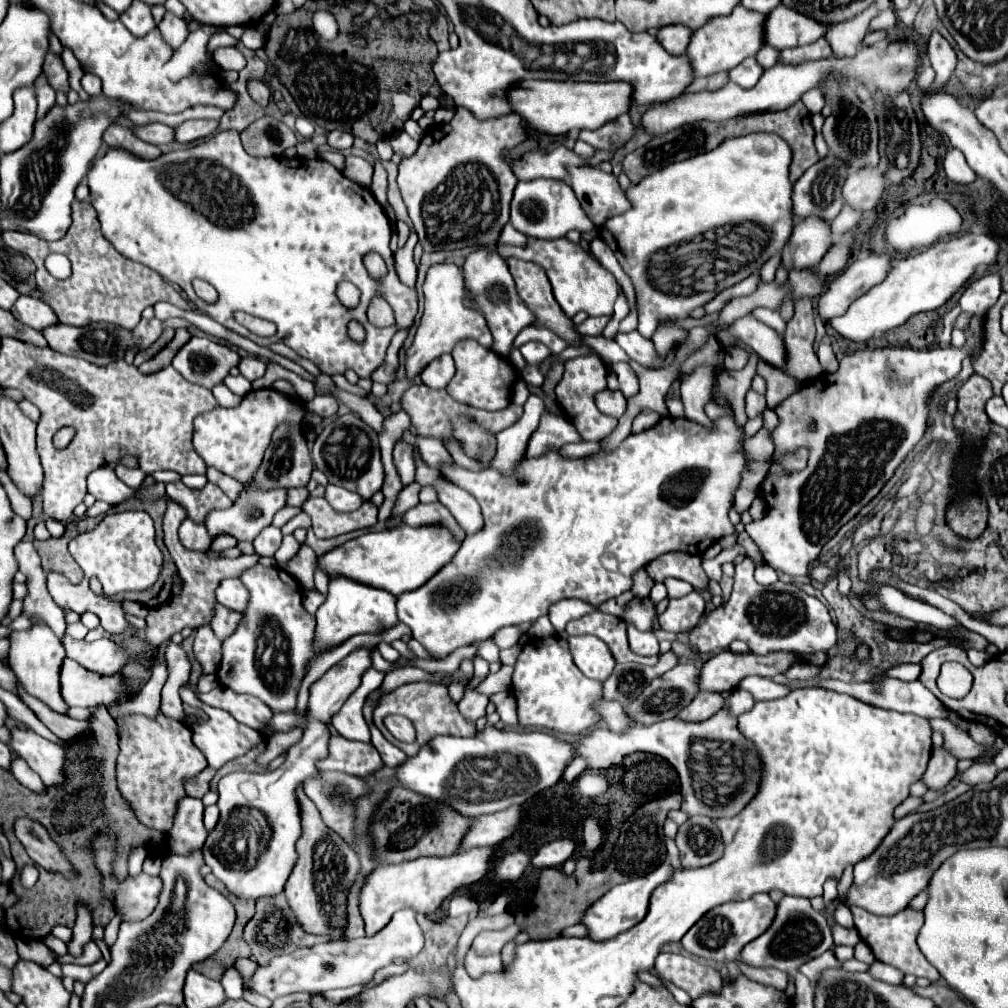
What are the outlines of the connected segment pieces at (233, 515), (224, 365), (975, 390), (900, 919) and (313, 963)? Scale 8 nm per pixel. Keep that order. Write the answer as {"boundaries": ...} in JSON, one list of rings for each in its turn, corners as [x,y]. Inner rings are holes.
{"boundaries":[[[[241,496],[231,508],[209,514],[205,526],[213,538],[225,532],[237,540],[253,542],[257,532],[271,524],[281,506],[285,506],[285,496]]],[[[193,336],[173,358],[173,368],[185,380],[211,390],[225,380],[231,366],[237,366],[239,360],[239,354],[229,346]]],[[[973,374],[967,382],[963,382],[963,386],[959,388],[959,410],[955,414],[955,426],[963,432],[963,434],[977,434],[985,436],[985,432],[989,430],[989,418],[985,414],[985,402],[993,396],[993,390],[989,388],[989,382],[979,376]]],[[[851,908],[851,912],[853,912],[853,918],[855,918],[855,928],[861,934],[861,940],[865,940],[871,946],[871,950],[873,950],[873,954],[879,962],[893,966],[893,968],[901,970],[903,974],[923,976],[923,978],[929,978],[931,982],[939,980],[939,972],[927,962],[927,958],[921,954],[921,950],[917,946],[917,934],[923,926],[923,914],[909,910],[909,908],[901,910],[895,916],[887,916],[887,918],[869,914],[863,908]]],[[[399,910],[391,922],[379,930],[375,936],[363,936],[357,940],[331,940],[321,942],[309,948],[299,948],[291,954],[273,958],[267,966],[259,966],[251,986],[275,1000],[277,996],[285,996],[291,992],[327,992],[335,988],[349,988],[355,984],[367,984],[373,980],[379,968],[393,964],[395,960],[411,960],[423,950],[425,938],[415,922],[413,910]]]]}

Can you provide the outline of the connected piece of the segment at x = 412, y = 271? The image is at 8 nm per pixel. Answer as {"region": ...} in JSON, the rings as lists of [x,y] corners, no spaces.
{"region":[[[411,229],[407,244],[395,252],[395,268],[397,268],[397,274],[399,274],[401,282],[407,284],[407,286],[411,286],[411,288],[415,286],[415,278],[417,278],[417,266],[413,262],[413,248],[415,248],[417,242],[418,236]]]}

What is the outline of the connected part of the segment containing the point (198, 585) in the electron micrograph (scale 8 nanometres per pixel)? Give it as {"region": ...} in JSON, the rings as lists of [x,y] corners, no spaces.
{"region":[[[169,502],[167,504],[167,512],[165,512],[165,518],[163,518],[163,532],[165,532],[165,546],[169,548],[177,568],[179,568],[179,576],[183,578],[185,586],[183,586],[183,592],[175,598],[171,598],[171,602],[163,602],[159,604],[157,608],[151,608],[149,610],[149,624],[145,630],[137,630],[135,634],[149,640],[153,646],[155,644],[161,644],[165,638],[173,636],[175,632],[183,630],[185,626],[189,628],[199,628],[201,624],[207,624],[209,622],[209,616],[213,616],[213,604],[215,604],[215,596],[213,596],[213,588],[217,588],[217,584],[223,580],[223,578],[235,578],[239,572],[243,572],[245,568],[249,566],[255,566],[257,564],[257,554],[241,554],[239,558],[219,558],[219,560],[211,560],[207,558],[205,552],[189,552],[187,548],[183,548],[179,544],[179,538],[177,538],[177,528],[179,524],[185,520],[185,510],[175,504],[175,502]]]}

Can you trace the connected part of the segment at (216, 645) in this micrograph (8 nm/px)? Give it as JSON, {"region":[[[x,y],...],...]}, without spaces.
{"region":[[[201,626],[197,630],[193,652],[195,652],[195,658],[201,662],[205,674],[217,672],[217,668],[221,664],[221,640],[215,638],[215,634],[209,626]]]}

